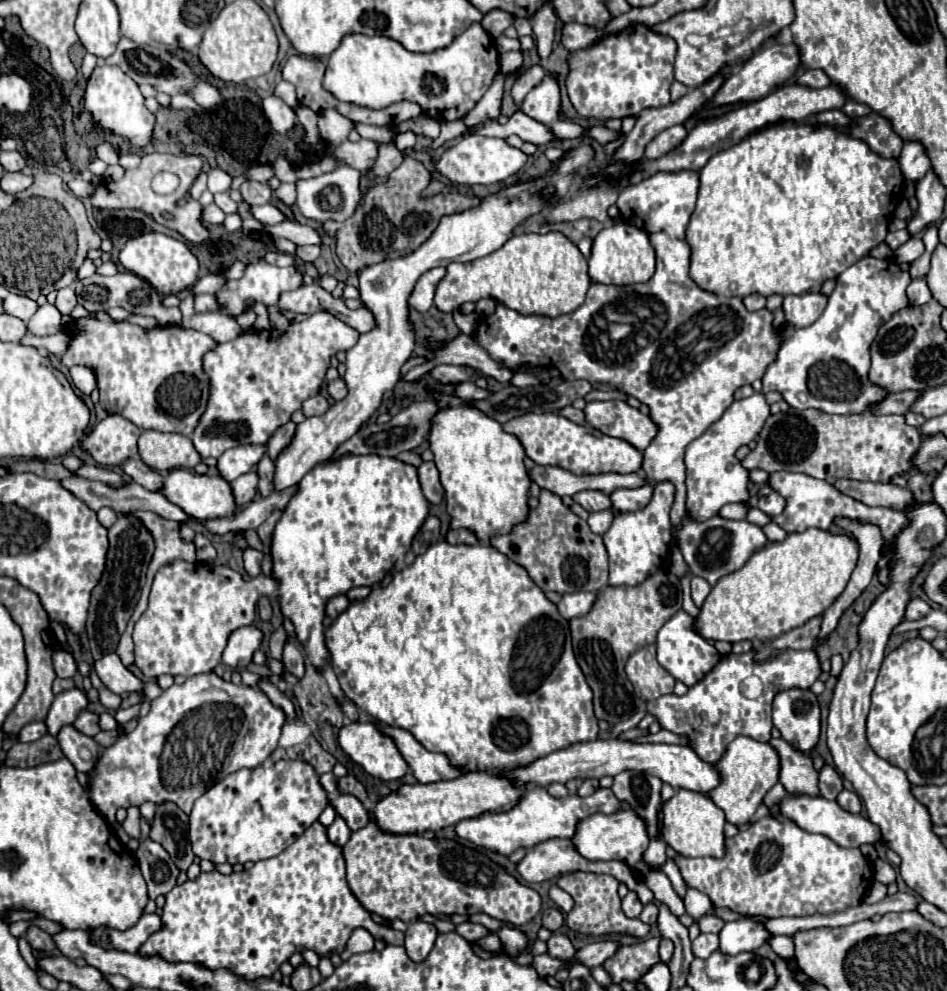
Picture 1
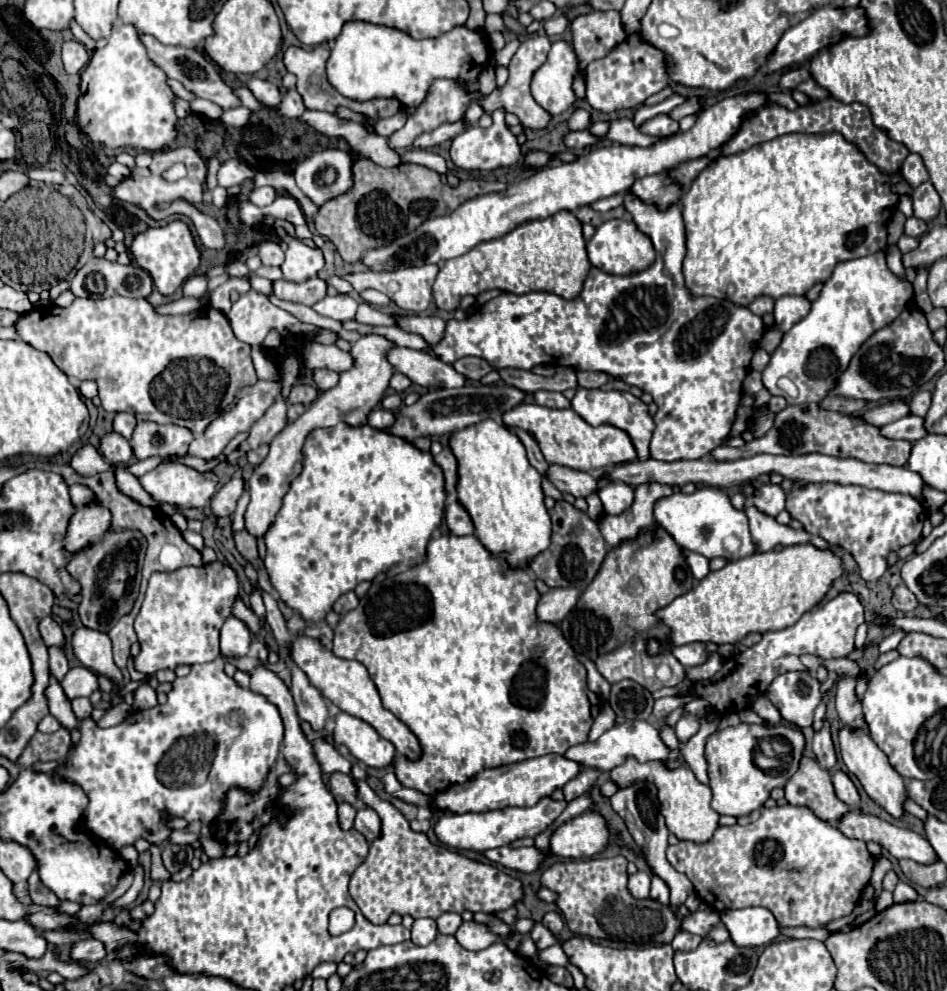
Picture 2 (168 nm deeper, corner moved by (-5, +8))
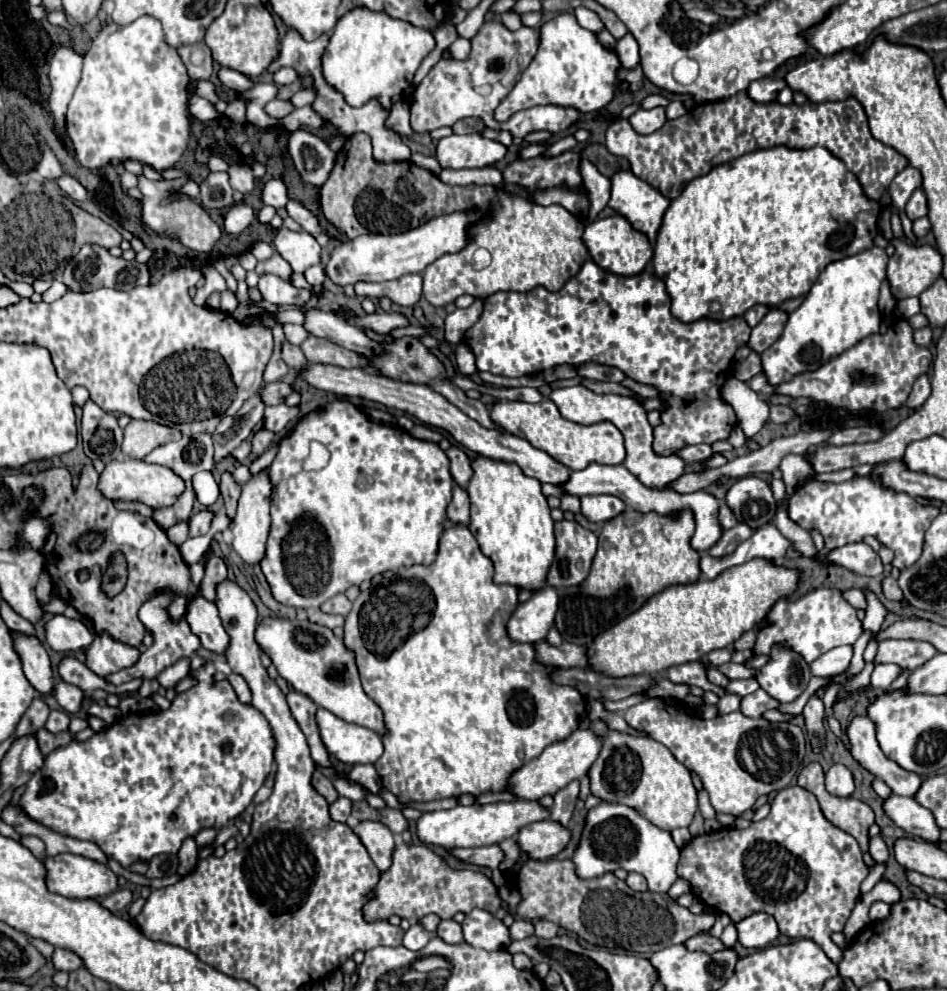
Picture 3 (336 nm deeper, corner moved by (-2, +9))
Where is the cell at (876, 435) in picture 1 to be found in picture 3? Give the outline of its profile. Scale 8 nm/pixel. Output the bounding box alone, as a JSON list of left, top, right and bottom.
[675,443,713,463]

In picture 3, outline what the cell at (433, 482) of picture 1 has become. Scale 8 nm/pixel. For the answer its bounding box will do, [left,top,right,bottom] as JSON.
[447,447,473,489]

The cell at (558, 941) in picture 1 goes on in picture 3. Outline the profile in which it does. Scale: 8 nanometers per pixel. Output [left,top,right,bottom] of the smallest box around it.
[509,919,535,939]

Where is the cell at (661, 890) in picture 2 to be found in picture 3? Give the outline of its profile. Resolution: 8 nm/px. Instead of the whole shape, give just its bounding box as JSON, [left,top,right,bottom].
[571,801,679,893]

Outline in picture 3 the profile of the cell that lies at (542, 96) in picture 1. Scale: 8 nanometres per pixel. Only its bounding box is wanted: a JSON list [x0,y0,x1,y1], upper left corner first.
[495,13,619,121]

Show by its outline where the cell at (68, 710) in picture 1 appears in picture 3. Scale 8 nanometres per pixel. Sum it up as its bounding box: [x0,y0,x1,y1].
[59,657,109,693]

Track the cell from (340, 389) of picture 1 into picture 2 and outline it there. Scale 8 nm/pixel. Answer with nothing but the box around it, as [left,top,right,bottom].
[310,370,340,390]

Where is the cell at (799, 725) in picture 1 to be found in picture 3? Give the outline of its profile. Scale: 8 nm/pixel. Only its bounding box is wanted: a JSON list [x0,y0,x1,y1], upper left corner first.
[755,645,811,701]

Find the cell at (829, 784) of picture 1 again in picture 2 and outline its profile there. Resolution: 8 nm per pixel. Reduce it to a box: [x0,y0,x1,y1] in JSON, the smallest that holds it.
[812,724,836,770]

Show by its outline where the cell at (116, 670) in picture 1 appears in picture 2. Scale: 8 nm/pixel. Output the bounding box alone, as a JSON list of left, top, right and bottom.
[72,628,122,684]

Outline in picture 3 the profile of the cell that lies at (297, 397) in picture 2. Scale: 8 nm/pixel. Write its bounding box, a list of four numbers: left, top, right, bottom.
[259,381,293,405]

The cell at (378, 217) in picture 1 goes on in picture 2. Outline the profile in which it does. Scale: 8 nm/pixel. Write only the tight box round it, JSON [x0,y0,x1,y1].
[314,158,506,264]

